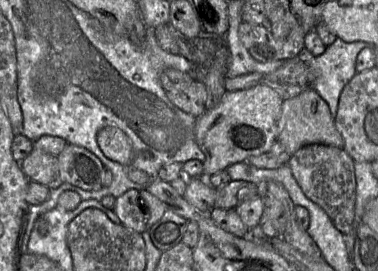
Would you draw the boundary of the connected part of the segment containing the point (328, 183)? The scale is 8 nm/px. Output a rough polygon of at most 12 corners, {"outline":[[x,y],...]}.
{"outline":[[310,144],[288,166],[306,197],[352,232],[355,161]]}

